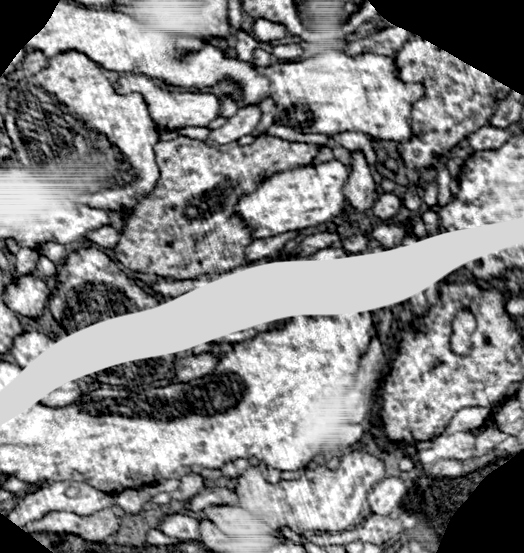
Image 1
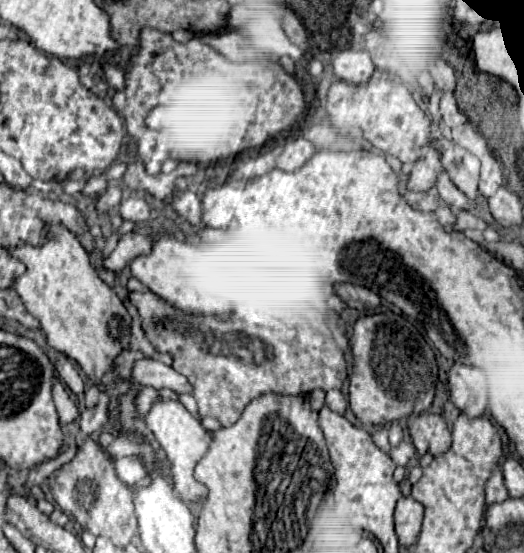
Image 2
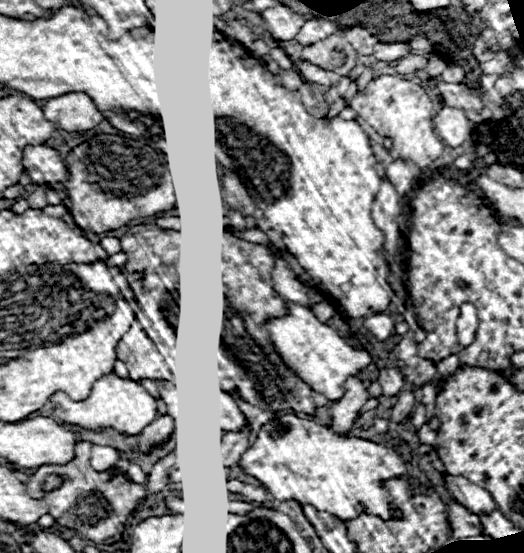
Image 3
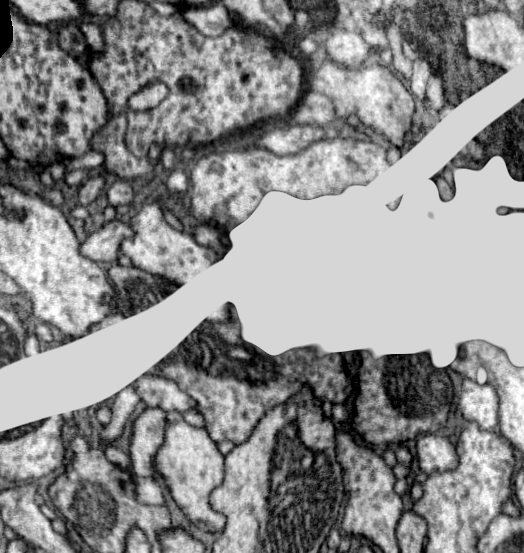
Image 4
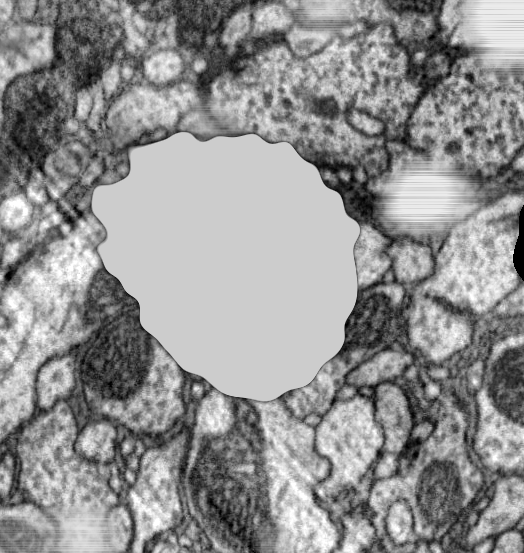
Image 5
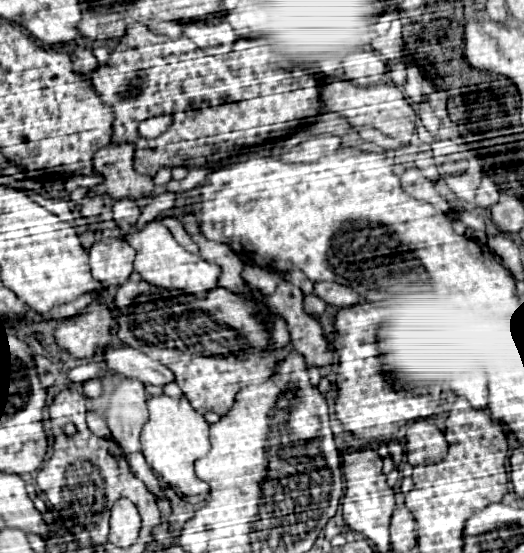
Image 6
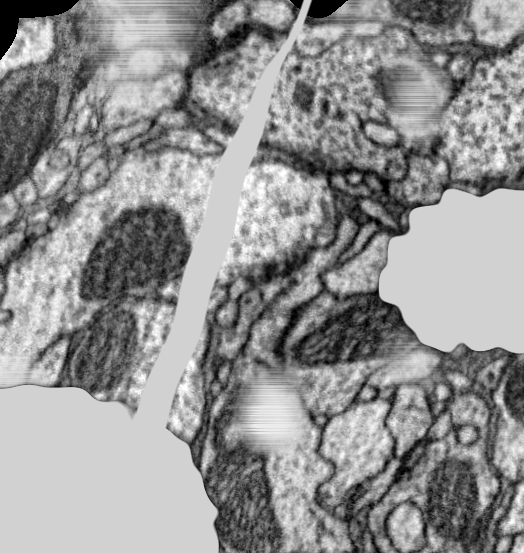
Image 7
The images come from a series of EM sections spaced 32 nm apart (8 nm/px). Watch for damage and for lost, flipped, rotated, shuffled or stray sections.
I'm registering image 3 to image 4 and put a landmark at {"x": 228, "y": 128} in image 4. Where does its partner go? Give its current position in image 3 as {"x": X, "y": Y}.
{"x": 413, "y": 260}

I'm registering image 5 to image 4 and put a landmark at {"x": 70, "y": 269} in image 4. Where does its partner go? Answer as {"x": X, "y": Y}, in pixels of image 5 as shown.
{"x": 441, "y": 290}

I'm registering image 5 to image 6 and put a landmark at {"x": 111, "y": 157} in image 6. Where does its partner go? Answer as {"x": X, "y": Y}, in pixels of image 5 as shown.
{"x": 412, "y": 157}

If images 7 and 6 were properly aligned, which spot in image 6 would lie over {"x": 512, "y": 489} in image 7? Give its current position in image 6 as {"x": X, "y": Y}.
{"x": 24, "y": 483}

